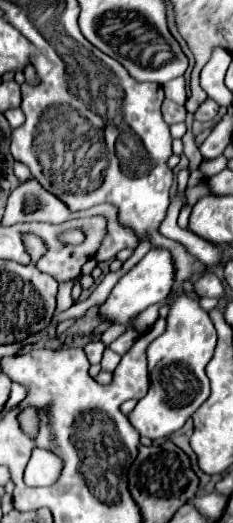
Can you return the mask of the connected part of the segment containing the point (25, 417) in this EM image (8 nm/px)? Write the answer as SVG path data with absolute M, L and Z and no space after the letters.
M24 407L24 411L20 411L20 427L24 427L24 433L28 437L36 437L36 427L38 427L38 417L36 417L36 409L34 407Z

